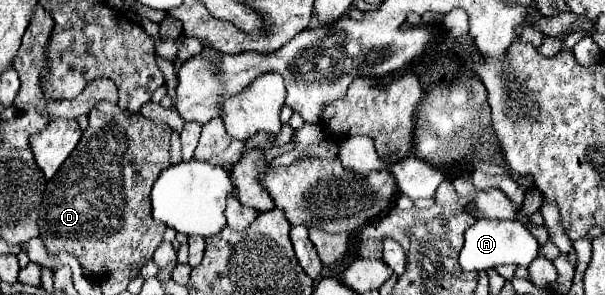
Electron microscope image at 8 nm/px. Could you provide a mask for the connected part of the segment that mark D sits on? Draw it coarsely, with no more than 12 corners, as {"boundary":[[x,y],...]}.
{"boundary":[[110,101],[46,185],[48,253],[146,265],[170,133]]}

